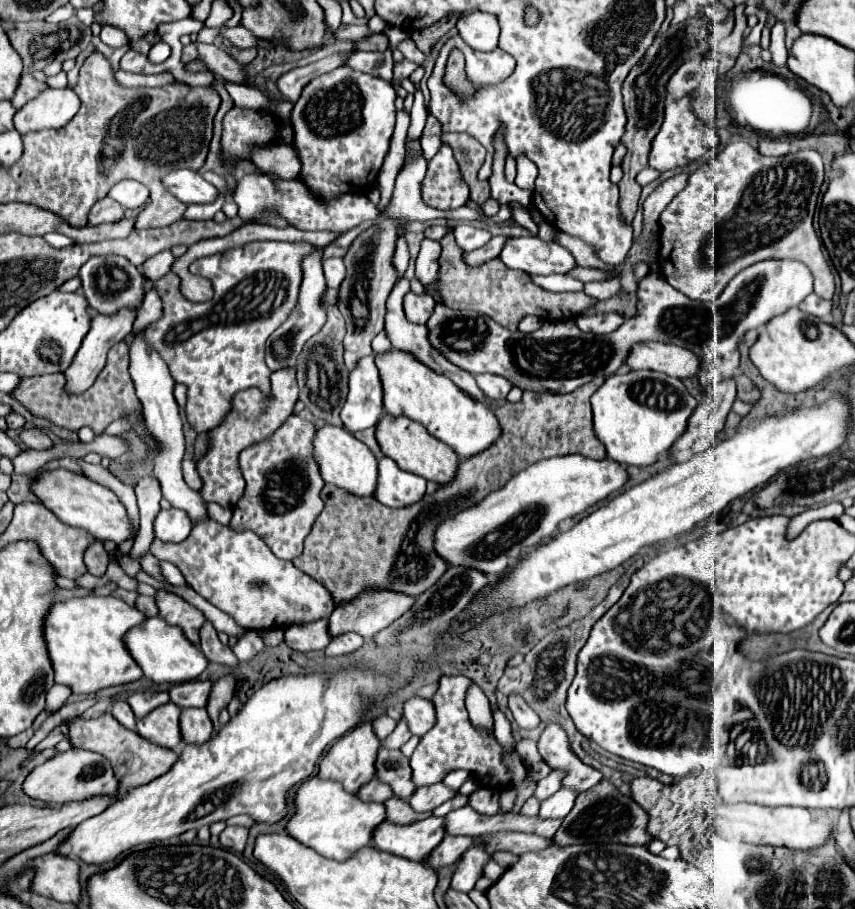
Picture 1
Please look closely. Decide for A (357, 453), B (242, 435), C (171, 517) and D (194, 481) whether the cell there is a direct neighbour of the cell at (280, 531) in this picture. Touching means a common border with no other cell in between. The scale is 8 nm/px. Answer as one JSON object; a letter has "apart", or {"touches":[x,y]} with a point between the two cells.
{"A":{"touches":[314,458]},"B":{"touches":[251,445]},"C":"apart","D":"apart"}

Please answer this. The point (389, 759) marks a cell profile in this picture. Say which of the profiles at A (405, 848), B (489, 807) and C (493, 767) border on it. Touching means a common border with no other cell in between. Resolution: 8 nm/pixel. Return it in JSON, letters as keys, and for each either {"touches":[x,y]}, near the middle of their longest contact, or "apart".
{"A":"apart","B":"apart","C":{"touches":[411,772]}}

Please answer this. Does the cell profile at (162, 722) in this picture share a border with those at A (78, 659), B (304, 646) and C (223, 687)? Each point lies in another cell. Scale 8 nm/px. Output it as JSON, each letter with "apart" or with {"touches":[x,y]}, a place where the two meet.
{"A":"apart","B":"apart","C":"apart"}

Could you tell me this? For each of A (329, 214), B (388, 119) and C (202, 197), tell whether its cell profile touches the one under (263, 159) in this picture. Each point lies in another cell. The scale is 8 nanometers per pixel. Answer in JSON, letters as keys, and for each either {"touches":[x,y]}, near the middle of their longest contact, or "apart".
{"A":{"touches":[288,180]},"B":{"touches":[299,158]},"C":"apart"}

